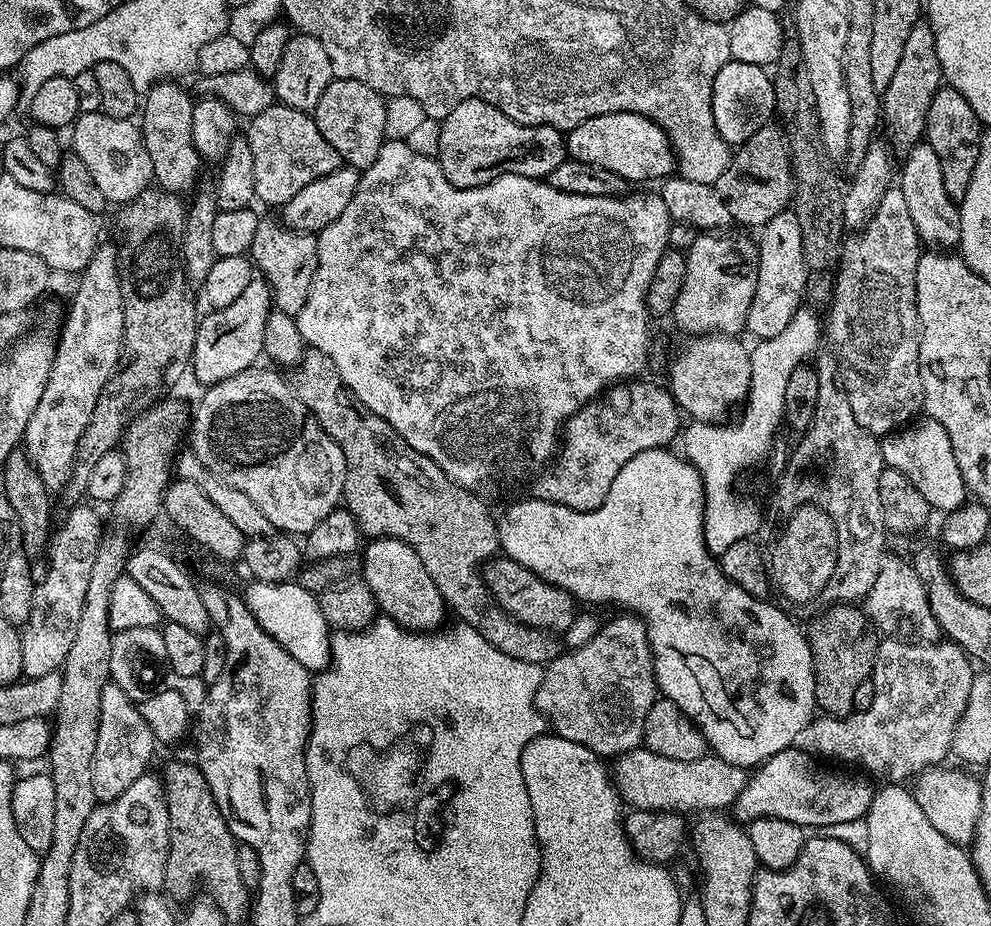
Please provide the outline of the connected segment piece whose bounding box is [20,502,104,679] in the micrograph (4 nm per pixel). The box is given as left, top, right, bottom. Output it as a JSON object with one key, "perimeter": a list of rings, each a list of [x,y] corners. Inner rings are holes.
{"perimeter":[[[86,502],[73,505],[73,508],[65,518],[59,532],[54,536],[51,543],[48,557],[48,568],[44,578],[35,585],[32,594],[31,612],[26,623],[21,629],[23,675],[29,679],[36,679],[44,674],[59,671],[65,662],[70,647],[74,644],[75,633],[78,631],[78,623],[82,614],[82,606],[85,605],[86,591],[90,584],[90,573],[94,568],[94,560],[97,558],[97,551],[104,539],[102,533],[102,520],[96,515],[97,509]]]}

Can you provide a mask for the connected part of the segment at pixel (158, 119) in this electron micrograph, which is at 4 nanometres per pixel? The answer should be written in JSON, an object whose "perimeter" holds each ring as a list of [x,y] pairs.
{"perimeter":[[[171,79],[152,85],[142,100],[144,117],[138,120],[138,127],[150,153],[153,181],[165,192],[185,194],[197,187],[196,179],[200,176],[202,161],[198,150],[194,150],[194,133],[191,130],[193,103],[193,97],[188,97],[180,82]]]}

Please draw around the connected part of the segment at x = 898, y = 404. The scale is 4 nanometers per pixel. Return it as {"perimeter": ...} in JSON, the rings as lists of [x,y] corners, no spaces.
{"perimeter":[[[898,186],[888,188],[886,194],[882,194],[882,198],[878,202],[874,214],[868,219],[867,224],[843,241],[842,255],[838,261],[838,271],[835,273],[830,293],[830,303],[826,308],[826,311],[828,311],[828,320],[826,316],[826,340],[832,343],[832,352],[840,359],[840,373],[838,373],[838,376],[842,381],[846,398],[850,402],[850,410],[854,410],[854,418],[858,418],[858,426],[862,426],[871,436],[877,438],[883,438],[889,432],[894,432],[897,428],[909,423],[924,406],[924,387],[922,386],[920,367],[918,366],[920,319],[918,318],[918,306],[916,305],[916,271],[918,270],[918,258],[921,251],[922,241],[920,235],[914,230],[914,222],[910,219],[910,209],[906,207],[906,198],[902,198],[902,190]]]}

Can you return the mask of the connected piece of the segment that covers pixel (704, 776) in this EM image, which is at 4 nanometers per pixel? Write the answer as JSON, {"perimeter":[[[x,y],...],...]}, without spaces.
{"perimeter":[[[643,746],[631,748],[628,752],[621,752],[615,757],[613,764],[616,765],[610,768],[610,775],[621,801],[629,809],[641,812],[712,814],[717,810],[728,810],[735,805],[738,794],[742,792],[749,778],[749,773],[745,769],[711,754],[705,754],[694,762],[678,762],[674,758],[662,758],[662,754],[654,754],[649,748]]]}

